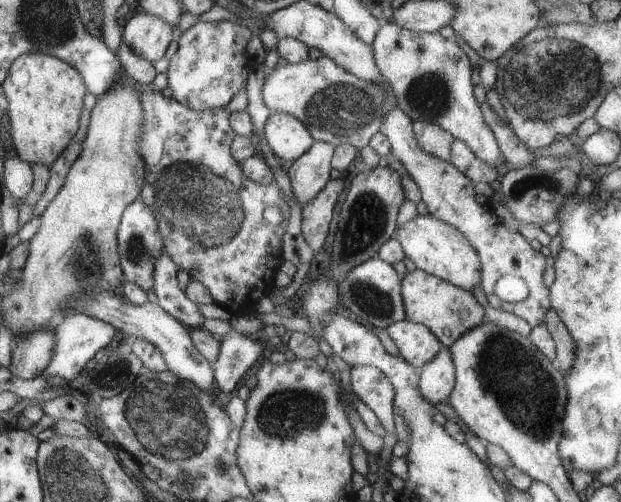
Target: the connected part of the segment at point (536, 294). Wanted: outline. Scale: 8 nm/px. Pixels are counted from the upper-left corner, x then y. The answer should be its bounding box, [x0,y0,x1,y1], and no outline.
[381,107,551,327]

